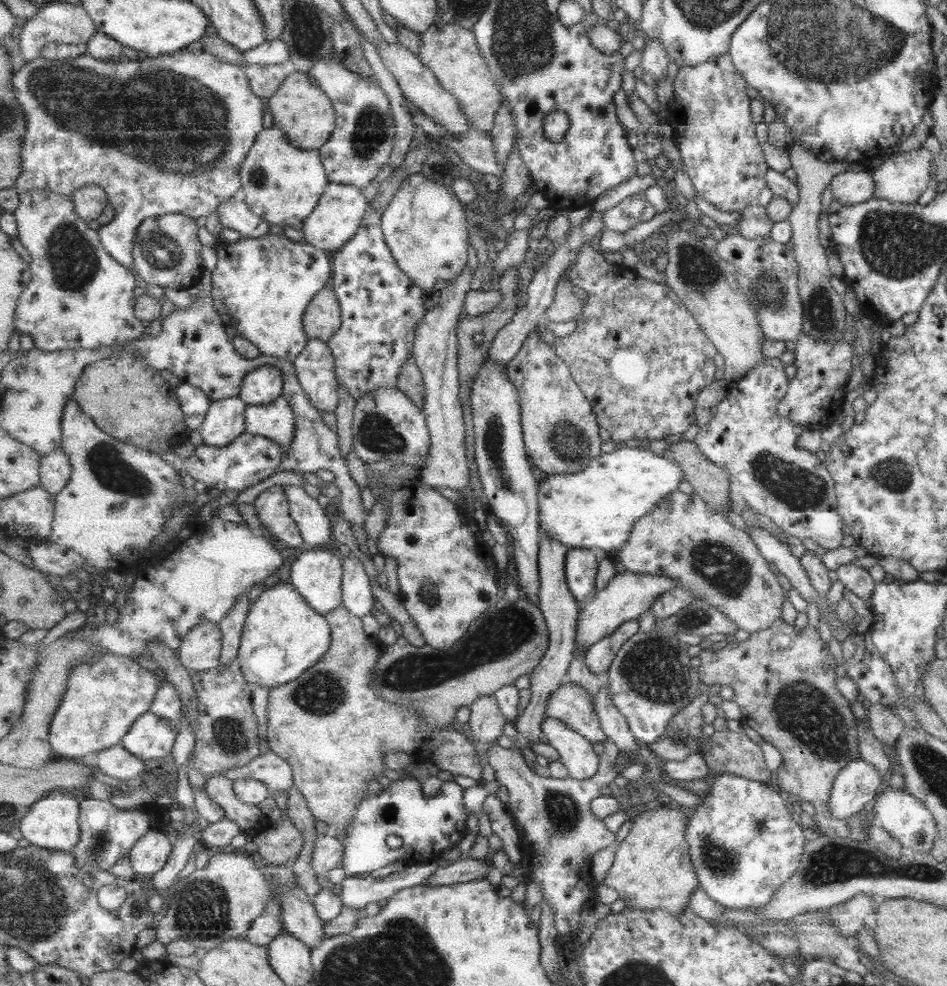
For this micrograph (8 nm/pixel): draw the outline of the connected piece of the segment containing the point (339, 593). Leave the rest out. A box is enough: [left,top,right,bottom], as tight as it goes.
[287,550,344,615]

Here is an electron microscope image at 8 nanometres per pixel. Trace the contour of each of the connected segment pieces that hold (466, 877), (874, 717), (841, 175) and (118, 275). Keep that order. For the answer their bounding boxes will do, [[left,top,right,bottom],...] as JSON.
[[425,857,491,885],[866,705,903,746],[828,171,875,206],[13,189,147,352]]

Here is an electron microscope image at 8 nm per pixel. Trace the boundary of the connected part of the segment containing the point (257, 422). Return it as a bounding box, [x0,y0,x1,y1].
[246,394,296,454]

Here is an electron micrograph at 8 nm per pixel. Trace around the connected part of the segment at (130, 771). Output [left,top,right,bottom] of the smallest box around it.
[96,744,147,783]

